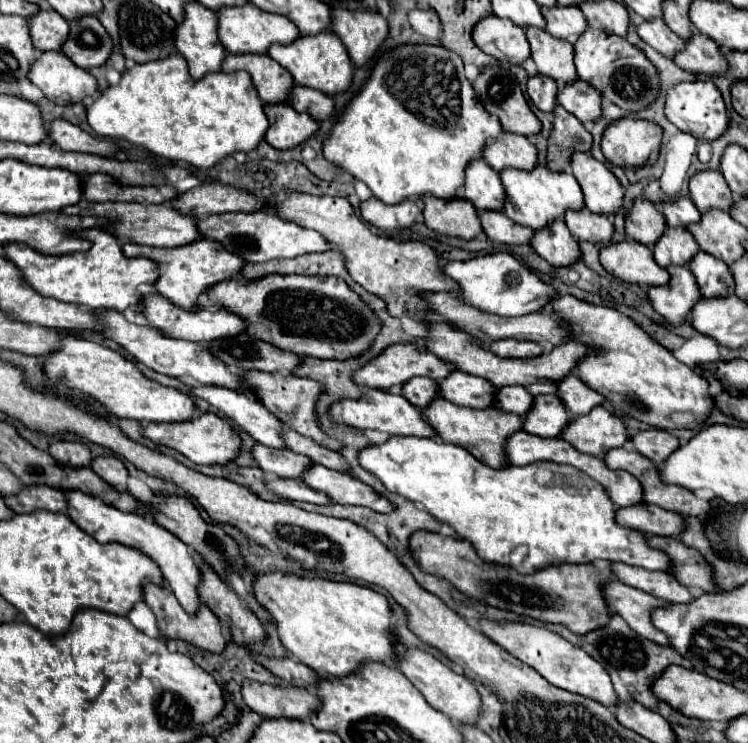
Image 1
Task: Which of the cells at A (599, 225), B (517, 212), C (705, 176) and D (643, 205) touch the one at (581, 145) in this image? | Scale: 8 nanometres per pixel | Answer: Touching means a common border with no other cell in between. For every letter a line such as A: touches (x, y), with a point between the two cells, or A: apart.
A: apart
B: touches (555, 170)
C: apart
D: apart

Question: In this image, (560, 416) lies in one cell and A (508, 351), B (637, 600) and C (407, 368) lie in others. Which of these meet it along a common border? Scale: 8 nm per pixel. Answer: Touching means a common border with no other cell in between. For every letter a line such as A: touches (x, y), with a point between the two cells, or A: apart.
A: apart
B: apart
C: apart

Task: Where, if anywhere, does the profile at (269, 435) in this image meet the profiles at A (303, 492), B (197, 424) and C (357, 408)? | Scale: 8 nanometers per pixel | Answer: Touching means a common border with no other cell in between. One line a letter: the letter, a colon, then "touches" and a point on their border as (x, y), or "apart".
A: apart
B: touches (232, 422)
C: apart

